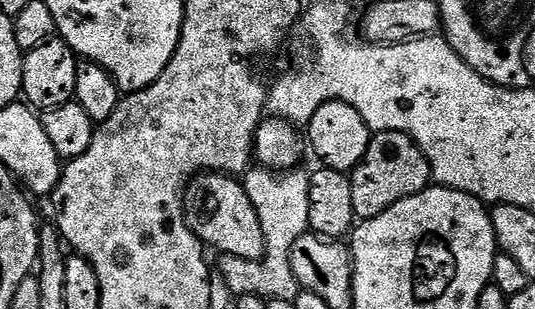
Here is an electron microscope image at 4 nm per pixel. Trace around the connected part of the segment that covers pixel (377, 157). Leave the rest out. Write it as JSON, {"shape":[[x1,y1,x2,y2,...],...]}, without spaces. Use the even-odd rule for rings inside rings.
{"shape":[[378,132,370,139,367,154,363,154,351,173,353,215,358,221,375,218,383,214,383,210,395,206,395,202,419,194,430,184,429,163,421,147,402,132]]}

